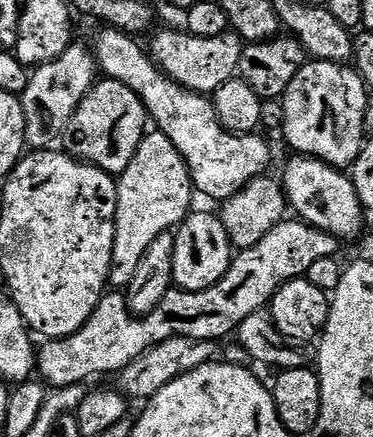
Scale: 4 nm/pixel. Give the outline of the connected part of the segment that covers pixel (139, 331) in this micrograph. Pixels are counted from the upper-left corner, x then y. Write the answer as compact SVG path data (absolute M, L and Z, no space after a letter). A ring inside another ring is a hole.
M294 218L269 229L257 245L242 248L232 258L225 277L221 277L217 285L209 285L209 289L200 291L169 290L161 305L148 315L136 317L127 307L126 294L108 290L99 298L89 321L85 321L77 333L63 339L48 339L42 344L44 347L38 348L38 378L51 389L86 384L87 379L95 379L98 375L112 376L153 345L161 345L161 341L169 341L173 337L210 342L234 336L241 321L264 310L283 285L304 278L317 261L334 259L339 255L341 243L334 235L311 226L310 222L298 223Z

